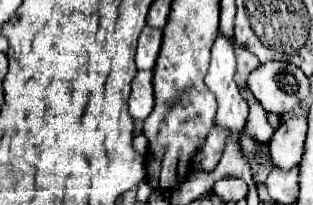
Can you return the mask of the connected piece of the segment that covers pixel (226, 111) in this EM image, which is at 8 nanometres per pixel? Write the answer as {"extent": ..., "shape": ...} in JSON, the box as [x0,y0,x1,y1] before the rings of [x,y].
{"extent":[207,33,247,131],"shape":[[[221,33],[211,49],[211,65],[207,69],[207,87],[217,97],[215,125],[227,131],[241,131],[247,123],[247,103],[239,95],[235,75],[235,53],[233,43]]]}

